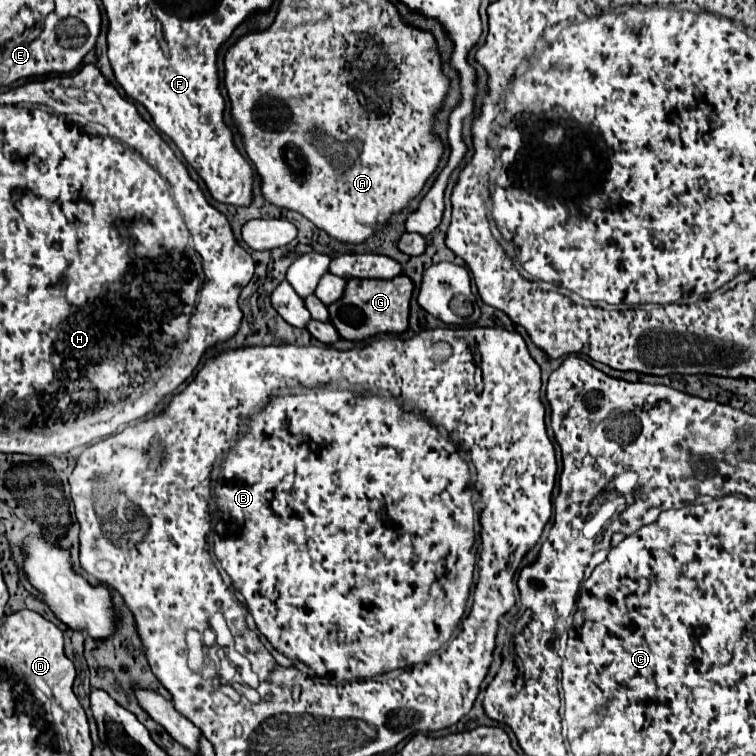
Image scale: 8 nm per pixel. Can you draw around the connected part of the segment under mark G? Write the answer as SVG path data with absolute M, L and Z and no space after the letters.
M398 276L394 280L348 280L344 296L330 304L330 322L336 326L338 334L346 340L362 342L376 334L402 334L408 330L410 300L414 284L408 276Z

